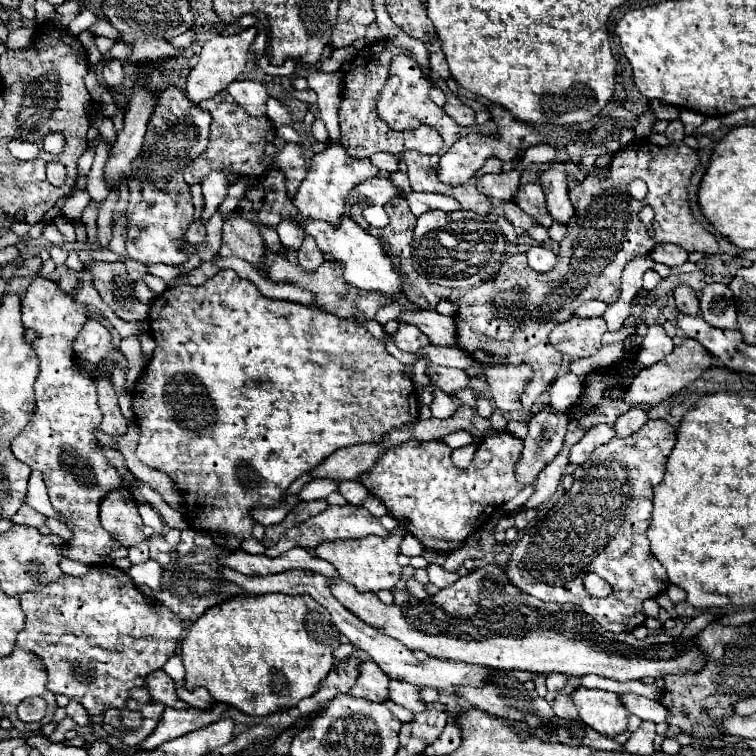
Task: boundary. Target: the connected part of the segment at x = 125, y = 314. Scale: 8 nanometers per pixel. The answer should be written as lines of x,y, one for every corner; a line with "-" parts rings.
90,263
94,287
102,301
122,321
146,321
150,305
142,305
134,297
134,281
126,273
124,265
118,263

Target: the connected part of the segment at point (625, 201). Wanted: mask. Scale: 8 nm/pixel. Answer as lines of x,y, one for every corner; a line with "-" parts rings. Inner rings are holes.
634,139
628,147
620,147
614,153
606,177
588,175
570,189
576,213
568,223
568,235
562,241
558,263
552,271
532,271
526,255
518,253
502,263
496,279
484,281
456,301
458,343
474,361
482,365
532,365
536,375
522,393
524,411
530,411
534,399
548,389
564,361
562,353
548,343
548,333
554,325
568,321
574,309
586,301
600,299
612,305
620,297
620,277
630,259
648,255
660,243
680,245
688,253
704,251
714,255
718,251
716,231
698,221
688,203
688,185
698,163
697,151
683,142
656,147
650,139
-
634,179
642,179
648,185
648,195
642,201
636,201
628,193
628,185
-
644,205
654,209
652,237
638,219
-
520,301
524,301
522,309
518,307

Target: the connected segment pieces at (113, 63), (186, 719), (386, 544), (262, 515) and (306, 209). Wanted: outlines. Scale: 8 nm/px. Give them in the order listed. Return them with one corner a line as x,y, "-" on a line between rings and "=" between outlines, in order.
108,59
102,67
102,75
106,79
106,83
110,87
116,87
116,85
122,85
124,81
124,67
122,67
122,61
118,59
=
216,703
210,711
200,711
194,707
178,711
178,709
166,707
156,729
136,749
140,749
140,751
158,749
166,741
172,741
172,739
192,733
196,729
202,729
202,727
210,725
212,721
220,721
220,717
224,715
226,709
228,709
228,705
224,705
224,703
=
392,533
390,537
364,537
364,539
352,539
352,567
336,567
338,575
352,583
360,593
378,593
382,589
394,589
402,567
398,565
398,551
402,543
402,533
=
280,501
280,505
276,505
276,507
252,509
252,517
254,517
254,521
256,521
256,523
260,523
260,525
268,527
268,525
276,525
276,523
280,523
280,521
288,515
288,511
290,511
290,509
292,509
290,505
286,505
284,501
=
328,143
322,153
312,157
308,175
302,181
296,197
292,199
292,203
298,209
298,219
296,219
298,225
304,227
304,223
308,219
322,219
336,227
340,223
340,217
346,213
344,201
346,201
348,193
352,191
352,187
360,181
376,177
376,173
378,173
378,167
374,167
370,163
370,159
352,159
346,155
346,151
340,143

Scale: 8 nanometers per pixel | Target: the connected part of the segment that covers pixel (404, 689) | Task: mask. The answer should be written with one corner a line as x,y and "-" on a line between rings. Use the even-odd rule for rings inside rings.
396,679
390,681
390,699
414,713
420,713
426,709
426,701
420,695
420,687
408,685
404,681
396,681

